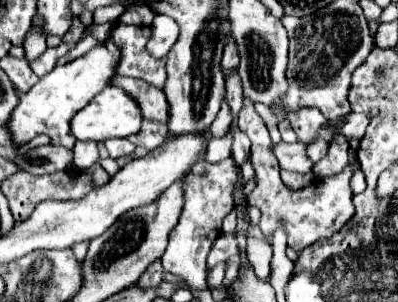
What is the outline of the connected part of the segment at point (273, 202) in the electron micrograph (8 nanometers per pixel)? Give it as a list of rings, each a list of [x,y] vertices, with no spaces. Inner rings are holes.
[[[244,99],[244,107],[238,115],[238,125],[240,125],[240,131],[244,131],[252,141],[252,155],[250,157],[252,157],[252,165],[254,165],[254,171],[256,171],[258,185],[256,185],[254,193],[248,195],[248,203],[256,205],[262,211],[262,217],[260,217],[258,225],[264,231],[266,237],[272,237],[274,229],[278,227],[278,221],[282,219],[286,223],[286,229],[288,229],[288,245],[292,249],[300,251],[300,249],[312,245],[314,241],[320,241],[324,237],[334,235],[354,215],[352,191],[350,191],[350,185],[348,185],[348,181],[354,173],[352,165],[346,165],[346,169],[338,175],[326,177],[322,181],[314,181],[314,185],[308,185],[300,191],[292,191],[280,181],[278,161],[276,161],[276,157],[270,149],[272,139],[268,135],[268,129],[264,125],[264,121],[254,111],[254,105],[248,99]],[[294,225],[296,225],[296,235],[294,235]]]

